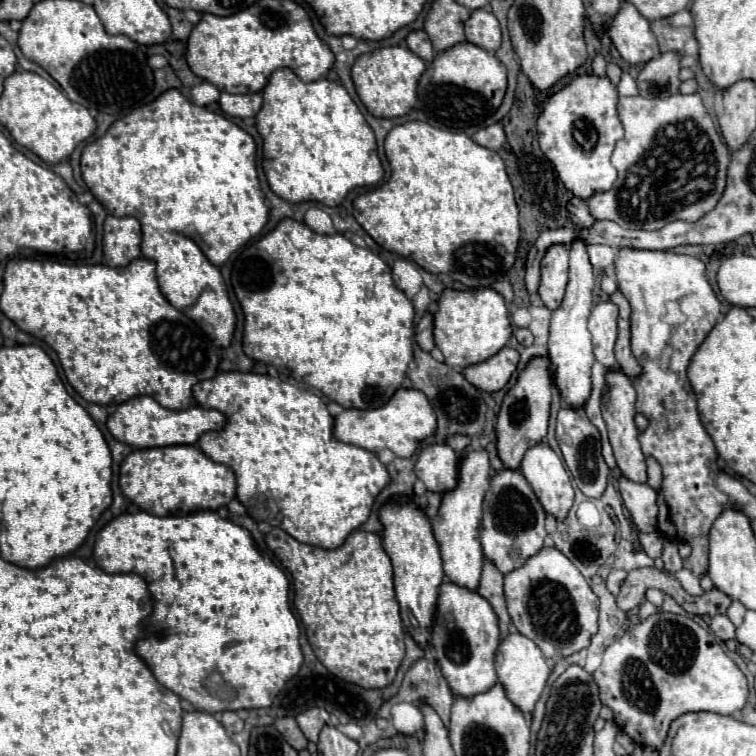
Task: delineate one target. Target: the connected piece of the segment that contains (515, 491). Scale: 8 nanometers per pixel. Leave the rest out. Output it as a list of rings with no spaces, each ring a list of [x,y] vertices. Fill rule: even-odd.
[[[503,468],[491,478],[491,488],[483,502],[483,532],[481,546],[485,558],[489,558],[501,574],[519,568],[529,556],[543,548],[545,540],[545,510],[539,504],[535,492],[519,470]]]

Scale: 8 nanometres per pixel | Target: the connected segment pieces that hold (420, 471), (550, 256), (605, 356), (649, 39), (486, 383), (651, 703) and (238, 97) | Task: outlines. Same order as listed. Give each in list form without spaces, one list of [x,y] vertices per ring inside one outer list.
[[[429,444],[419,452],[415,474],[433,492],[447,492],[457,486],[457,454],[445,444]]]
[[[561,244],[549,246],[541,260],[541,284],[539,296],[549,310],[557,310],[563,300],[569,270],[569,248]]]
[[[601,302],[591,310],[589,332],[593,336],[593,350],[597,362],[605,368],[615,366],[615,338],[617,338],[617,306],[611,302]]]
[[[623,2],[619,12],[607,24],[607,36],[629,64],[643,64],[659,56],[649,20],[645,20],[629,2]]]
[[[501,348],[495,356],[487,358],[485,362],[467,366],[463,370],[463,376],[469,382],[473,382],[473,386],[477,386],[479,390],[497,392],[497,390],[501,390],[509,382],[511,374],[517,368],[517,362],[519,362],[517,350]]]
[[[657,612],[643,622],[629,626],[621,638],[611,642],[603,650],[603,662],[595,670],[593,678],[599,686],[601,702],[613,710],[617,726],[637,744],[653,746],[655,750],[663,746],[669,724],[677,716],[701,710],[731,716],[745,706],[749,694],[747,678],[717,644],[717,638],[709,630],[699,626],[693,618],[671,612]]]
[[[221,92],[219,106],[231,118],[249,118],[259,112],[263,104],[261,94],[229,94]]]

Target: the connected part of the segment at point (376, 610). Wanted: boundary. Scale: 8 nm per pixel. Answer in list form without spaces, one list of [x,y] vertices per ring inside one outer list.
[[[273,528],[265,534],[269,550],[279,558],[283,568],[293,576],[293,606],[301,616],[307,640],[321,660],[321,664],[337,678],[357,684],[361,688],[385,688],[393,682],[395,672],[405,656],[403,622],[399,616],[399,602],[393,590],[393,568],[387,552],[383,550],[381,536],[365,530],[353,530],[343,546],[323,550],[317,546],[301,544],[285,530]]]

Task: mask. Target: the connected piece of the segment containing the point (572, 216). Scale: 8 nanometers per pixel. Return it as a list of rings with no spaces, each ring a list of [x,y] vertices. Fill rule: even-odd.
[[[571,198],[567,212],[569,212],[569,222],[573,224],[573,228],[583,230],[583,228],[593,226],[593,222],[595,222],[595,218],[589,214],[589,206],[583,198]]]

